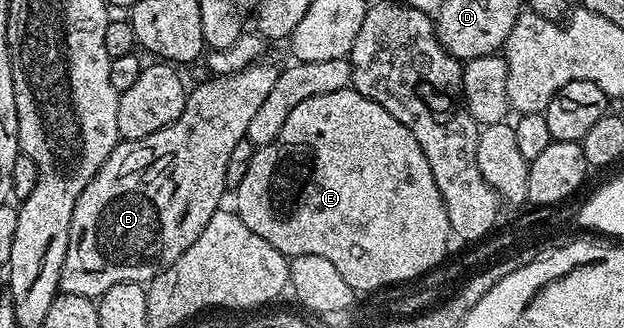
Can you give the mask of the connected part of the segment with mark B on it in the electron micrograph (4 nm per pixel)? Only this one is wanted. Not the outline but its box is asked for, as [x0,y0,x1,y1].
[60,60,278,299]

